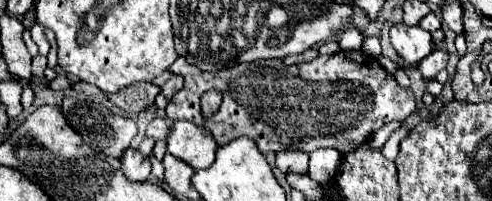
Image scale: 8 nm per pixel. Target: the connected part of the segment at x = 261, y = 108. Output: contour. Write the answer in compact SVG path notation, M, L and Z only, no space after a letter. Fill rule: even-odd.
M363 51L319 55L309 63L289 67L279 59L261 59L215 73L201 71L179 57L171 71L185 77L183 89L173 95L165 109L171 121L185 119L203 125L211 131L217 145L225 145L241 135L251 137L263 155L281 151L311 153L319 147L335 147L347 155L383 125L391 121L403 123L409 115L417 113L413 91L401 87L375 57ZM209 89L221 91L223 103L213 117L203 119L199 97Z

